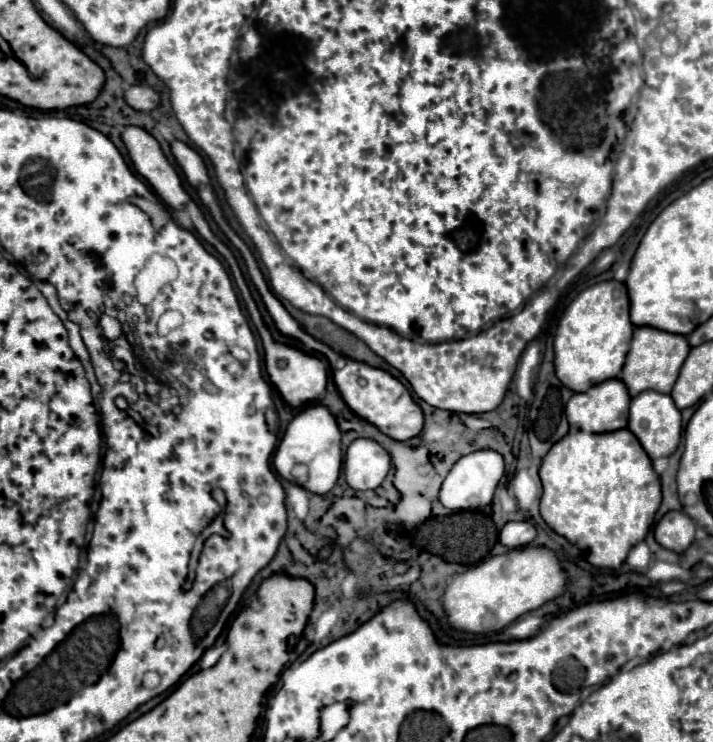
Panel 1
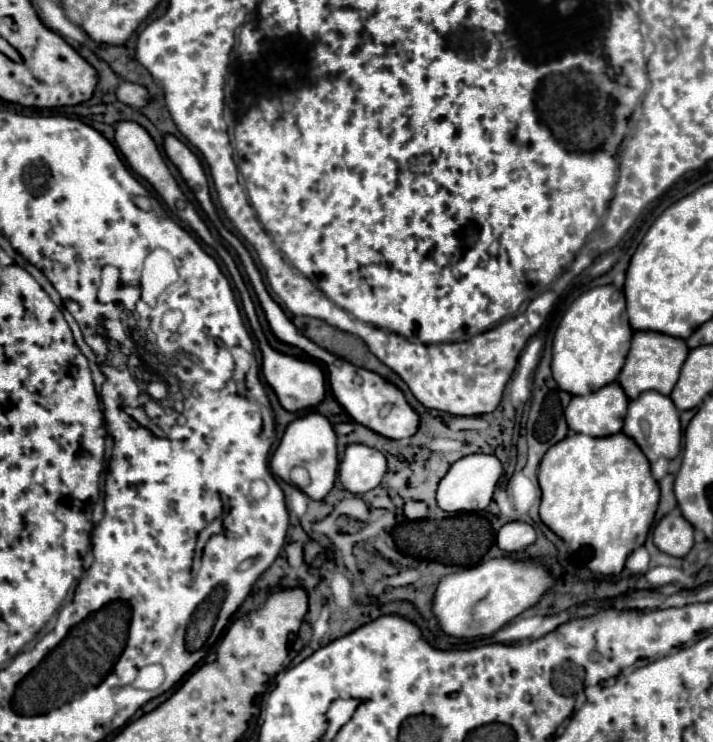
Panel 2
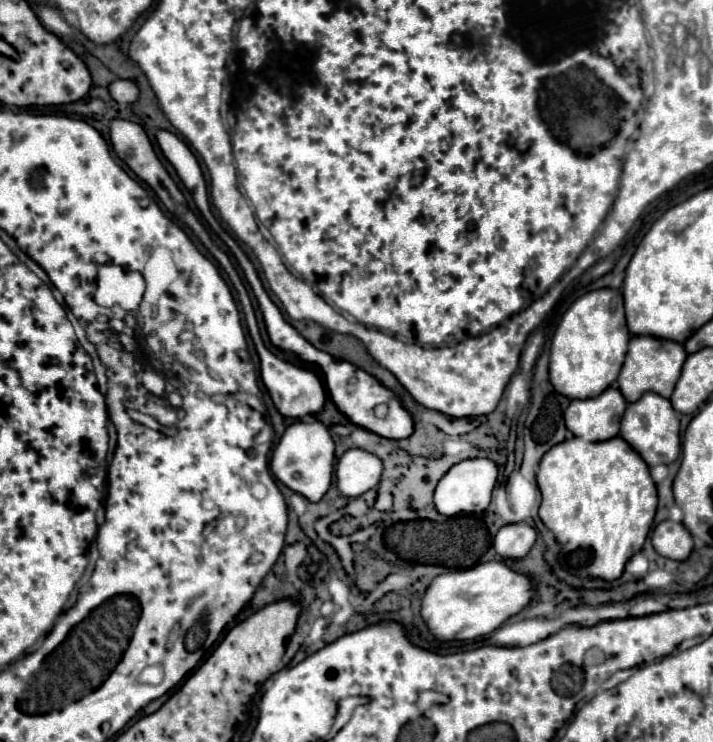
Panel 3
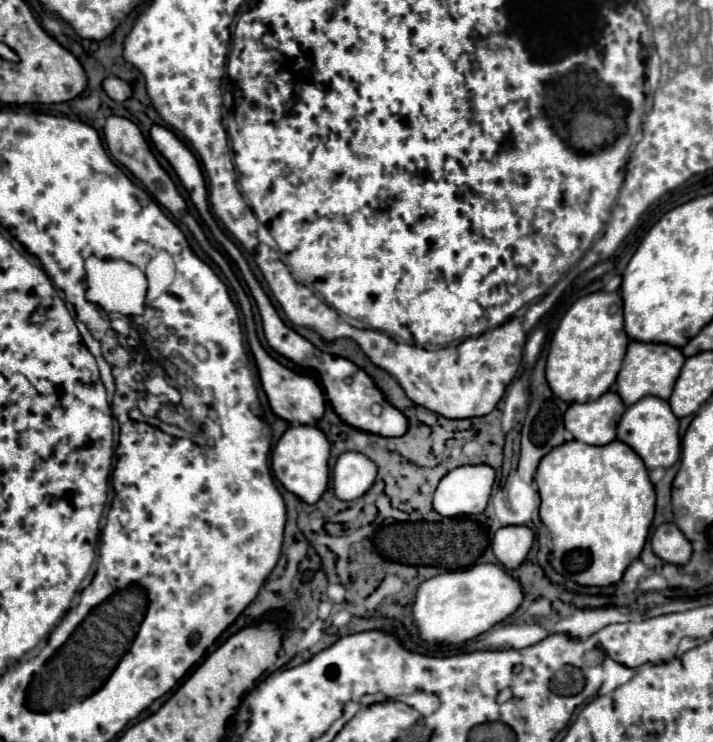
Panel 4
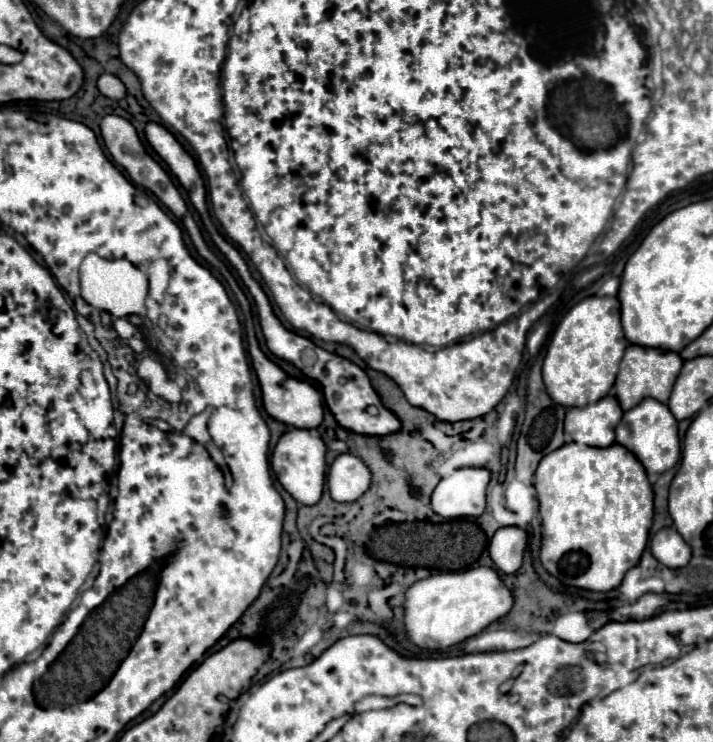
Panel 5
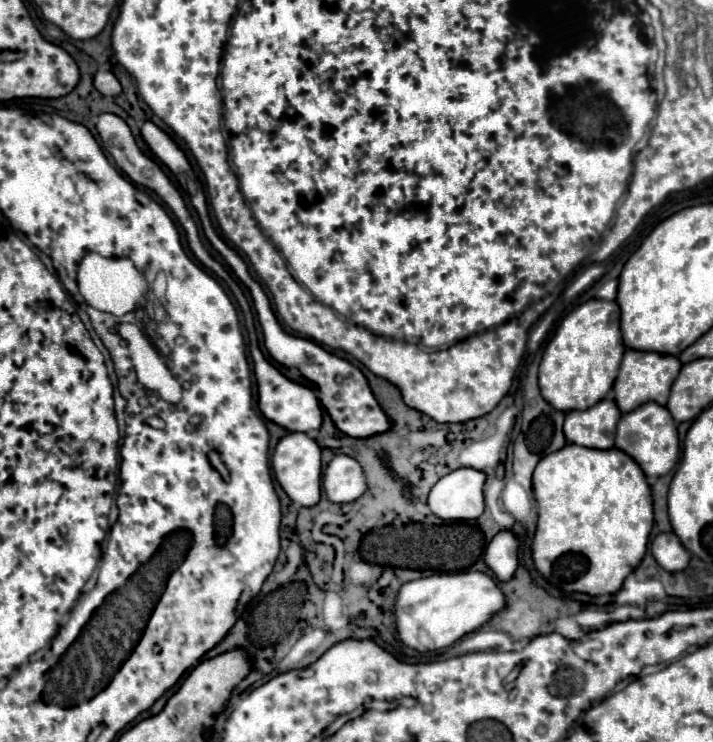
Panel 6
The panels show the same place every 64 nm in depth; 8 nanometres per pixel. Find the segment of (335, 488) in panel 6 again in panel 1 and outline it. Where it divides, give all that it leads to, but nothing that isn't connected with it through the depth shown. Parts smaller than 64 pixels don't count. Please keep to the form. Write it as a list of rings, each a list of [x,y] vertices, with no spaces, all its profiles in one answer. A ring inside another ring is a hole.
[[[354,440],[344,458],[344,478],[354,490],[378,488],[390,470],[390,454],[374,440]]]

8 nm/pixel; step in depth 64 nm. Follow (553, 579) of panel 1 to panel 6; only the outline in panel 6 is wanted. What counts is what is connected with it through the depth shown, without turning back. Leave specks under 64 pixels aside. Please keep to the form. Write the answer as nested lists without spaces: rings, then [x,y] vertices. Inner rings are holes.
[[[456,572],[432,574],[402,584],[394,602],[394,618],[398,638],[404,646],[418,652],[432,652],[446,648],[464,634],[478,630],[492,614],[504,608],[504,594],[496,582],[484,572]]]

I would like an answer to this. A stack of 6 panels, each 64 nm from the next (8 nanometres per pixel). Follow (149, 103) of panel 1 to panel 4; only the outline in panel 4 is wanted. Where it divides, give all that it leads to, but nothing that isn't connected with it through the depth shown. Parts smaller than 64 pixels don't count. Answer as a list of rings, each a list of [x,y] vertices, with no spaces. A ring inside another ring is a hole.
[[[108,76],[108,78],[102,82],[102,88],[104,88],[104,92],[106,92],[112,100],[116,100],[116,102],[124,102],[124,100],[128,100],[128,98],[132,96],[132,86],[130,86],[128,82],[116,78],[116,76]]]

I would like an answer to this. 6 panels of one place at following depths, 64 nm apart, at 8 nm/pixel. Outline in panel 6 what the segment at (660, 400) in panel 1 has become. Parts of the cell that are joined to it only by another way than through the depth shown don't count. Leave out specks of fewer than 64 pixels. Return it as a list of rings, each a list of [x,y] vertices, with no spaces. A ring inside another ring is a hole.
[[[656,402],[642,404],[634,412],[622,414],[614,448],[632,456],[632,460],[636,460],[640,464],[640,468],[644,470],[646,476],[664,476],[676,466],[678,454],[680,454],[680,440],[678,440],[678,432],[676,432],[676,422],[672,420],[670,412],[664,406],[660,406]]]

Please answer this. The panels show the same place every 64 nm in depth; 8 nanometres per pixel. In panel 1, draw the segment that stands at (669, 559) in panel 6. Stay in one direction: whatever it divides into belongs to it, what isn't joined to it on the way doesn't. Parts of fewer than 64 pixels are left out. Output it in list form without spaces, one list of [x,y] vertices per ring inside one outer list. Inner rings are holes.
[[[672,510],[664,514],[664,518],[654,528],[654,538],[662,548],[680,554],[692,544],[694,530],[694,522],[684,512]]]

